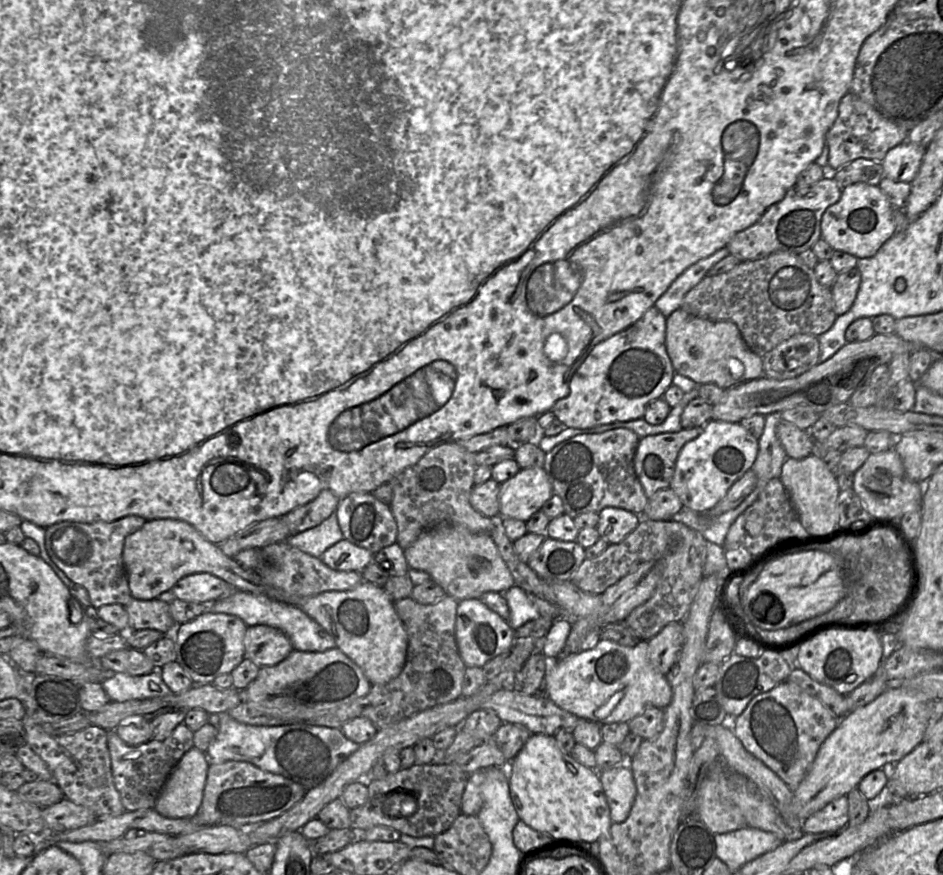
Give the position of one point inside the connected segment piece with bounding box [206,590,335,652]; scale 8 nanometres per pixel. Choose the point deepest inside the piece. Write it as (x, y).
(252, 609)

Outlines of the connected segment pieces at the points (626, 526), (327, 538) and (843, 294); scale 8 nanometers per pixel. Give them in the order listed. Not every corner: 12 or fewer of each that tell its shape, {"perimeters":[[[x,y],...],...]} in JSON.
{"perimeters":[[[605,507],[596,526],[609,544],[626,538],[641,516]],[[334,512],[286,542],[321,558],[345,538]],[[857,267],[838,273],[831,286],[837,316],[852,307],[861,283]]]}

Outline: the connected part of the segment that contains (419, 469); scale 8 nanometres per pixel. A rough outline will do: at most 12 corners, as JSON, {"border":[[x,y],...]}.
{"border":[[450,441],[389,482],[397,543],[442,523],[490,534],[475,453]]}

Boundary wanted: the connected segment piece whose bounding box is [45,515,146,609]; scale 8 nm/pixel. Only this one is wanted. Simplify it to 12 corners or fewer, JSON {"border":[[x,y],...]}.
{"border":[[146,519],[59,522],[45,548],[91,606],[133,597],[127,536]]}

